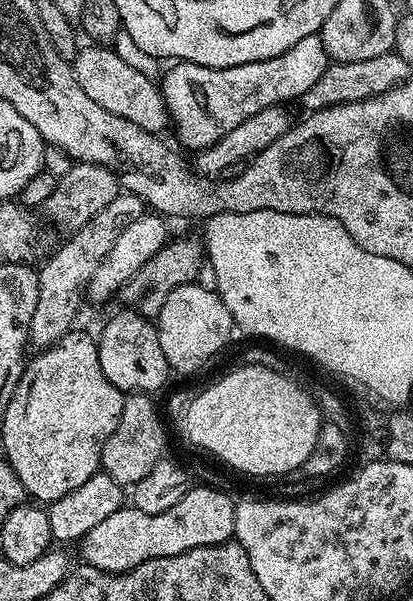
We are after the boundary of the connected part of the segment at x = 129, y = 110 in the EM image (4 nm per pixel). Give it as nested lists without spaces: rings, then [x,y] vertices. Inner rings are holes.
[[[89,42],[78,47],[77,53],[73,55],[71,67],[75,74],[75,82],[79,82],[81,89],[89,95],[93,101],[103,106],[103,110],[111,110],[111,114],[119,114],[119,118],[127,118],[127,122],[135,122],[143,130],[148,132],[164,133],[164,128],[170,127],[169,108],[165,105],[165,100],[161,96],[161,89],[158,81],[152,80],[145,72],[140,72],[133,64],[128,64],[117,52],[112,52],[112,47],[96,42]]]

